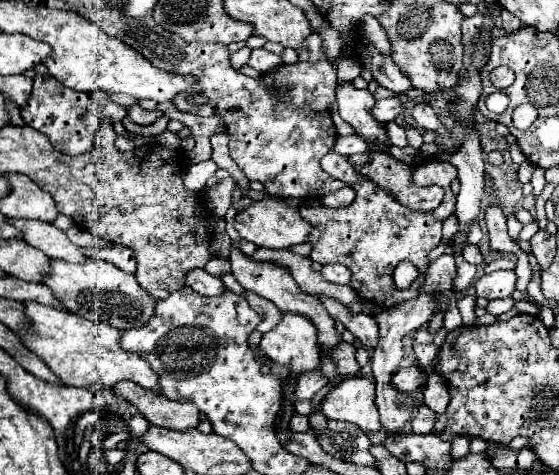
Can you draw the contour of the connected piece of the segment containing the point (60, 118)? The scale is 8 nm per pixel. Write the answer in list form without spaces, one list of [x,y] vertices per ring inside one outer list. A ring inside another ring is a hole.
[[[34,77],[34,89],[28,99],[28,103],[22,107],[24,121],[34,127],[40,133],[46,133],[50,137],[50,143],[66,155],[80,155],[92,149],[94,145],[94,129],[100,125],[104,117],[108,119],[122,119],[126,115],[126,107],[120,107],[108,99],[108,95],[102,95],[102,91],[92,93],[80,93],[74,89],[64,87],[54,77]]]

